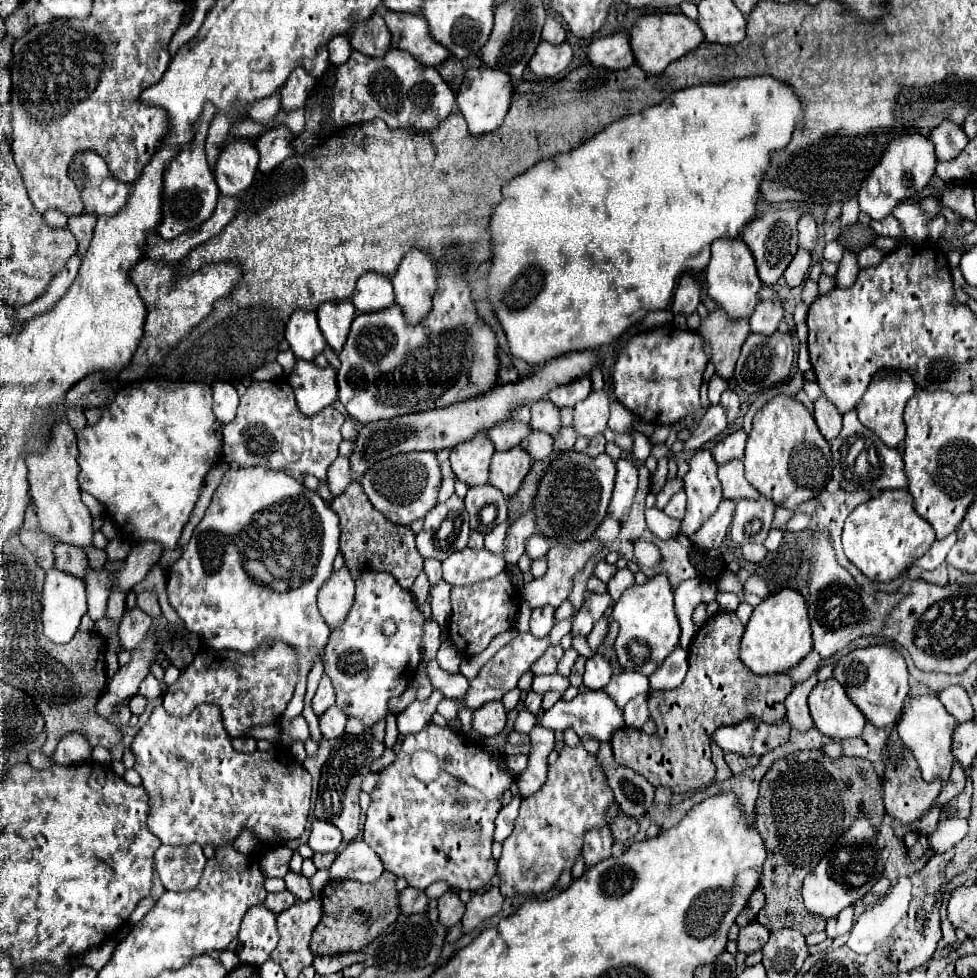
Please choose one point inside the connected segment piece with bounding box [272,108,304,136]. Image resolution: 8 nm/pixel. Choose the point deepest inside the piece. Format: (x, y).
(295, 120)

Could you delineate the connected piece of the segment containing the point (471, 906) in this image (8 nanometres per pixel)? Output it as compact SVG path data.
M496 886L488 888L482 896L474 894L470 898L470 902L466 904L466 912L464 912L464 918L460 922L462 924L462 934L468 934L478 924L482 924L484 920L498 914L500 908L502 908L502 902L504 902L504 898L502 898L502 894Z

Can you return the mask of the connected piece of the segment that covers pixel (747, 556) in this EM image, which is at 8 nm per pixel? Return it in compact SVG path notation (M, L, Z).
M748 544L748 546L740 548L740 550L742 550L744 560L748 560L748 562L760 562L768 554L768 550L764 546L752 546L752 544Z

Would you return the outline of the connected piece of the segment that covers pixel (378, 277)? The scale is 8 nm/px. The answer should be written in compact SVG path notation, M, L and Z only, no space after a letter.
M366 272L358 278L358 284L350 296L358 312L376 312L394 304L392 282L378 272Z

